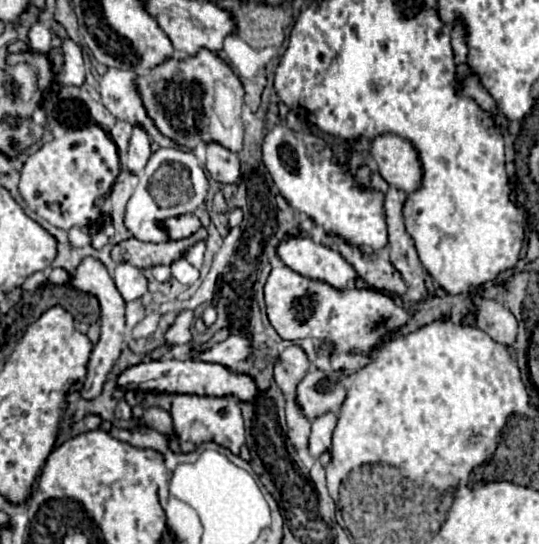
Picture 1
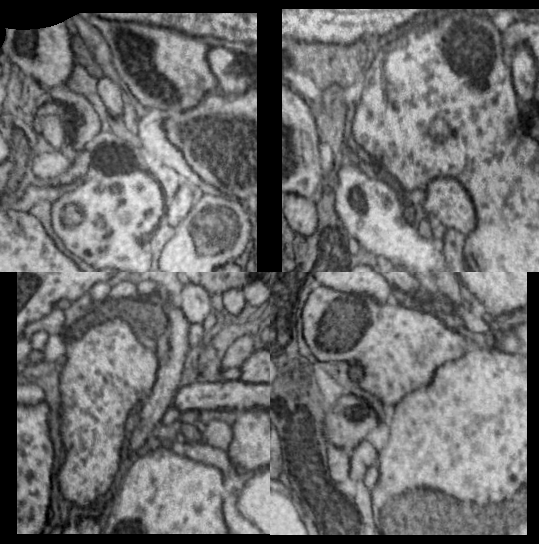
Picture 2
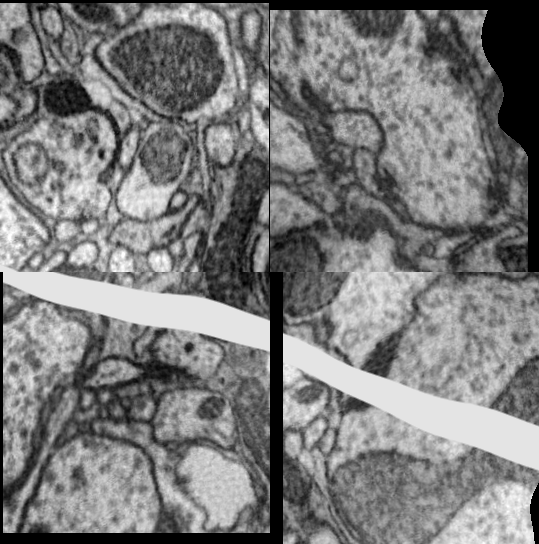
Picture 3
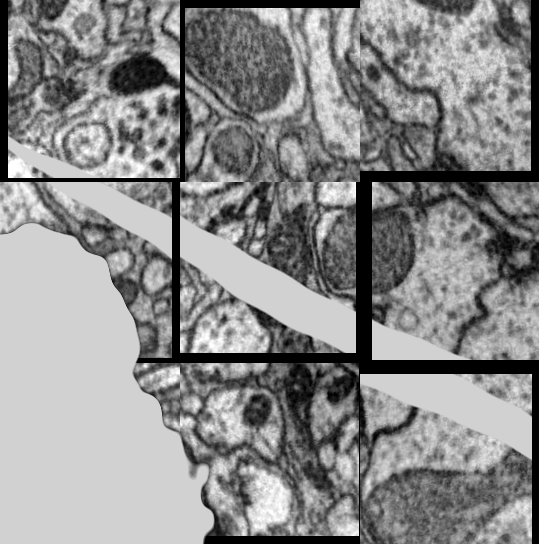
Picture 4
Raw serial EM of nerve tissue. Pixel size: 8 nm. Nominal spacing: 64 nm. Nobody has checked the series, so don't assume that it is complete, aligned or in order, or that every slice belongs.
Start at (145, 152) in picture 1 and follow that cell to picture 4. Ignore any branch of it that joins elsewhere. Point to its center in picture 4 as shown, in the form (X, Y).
(192, 151)

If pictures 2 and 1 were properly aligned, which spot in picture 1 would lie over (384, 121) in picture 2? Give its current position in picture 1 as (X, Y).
(314, 77)

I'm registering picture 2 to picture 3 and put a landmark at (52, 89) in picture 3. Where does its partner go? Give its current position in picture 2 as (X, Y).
(102, 150)

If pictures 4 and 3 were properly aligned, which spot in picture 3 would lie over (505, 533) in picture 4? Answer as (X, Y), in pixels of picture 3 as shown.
(476, 524)

